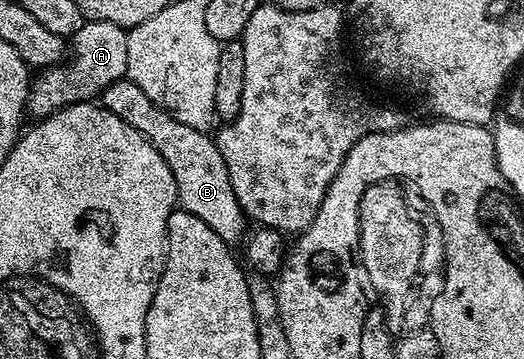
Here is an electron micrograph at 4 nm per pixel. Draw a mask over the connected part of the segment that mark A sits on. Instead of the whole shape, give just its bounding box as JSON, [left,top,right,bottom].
[26,21,128,119]

